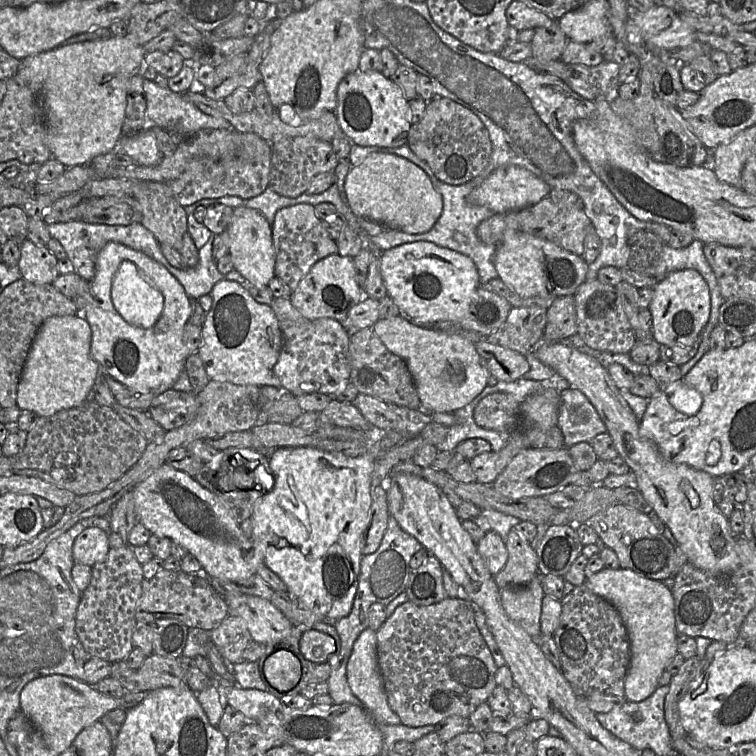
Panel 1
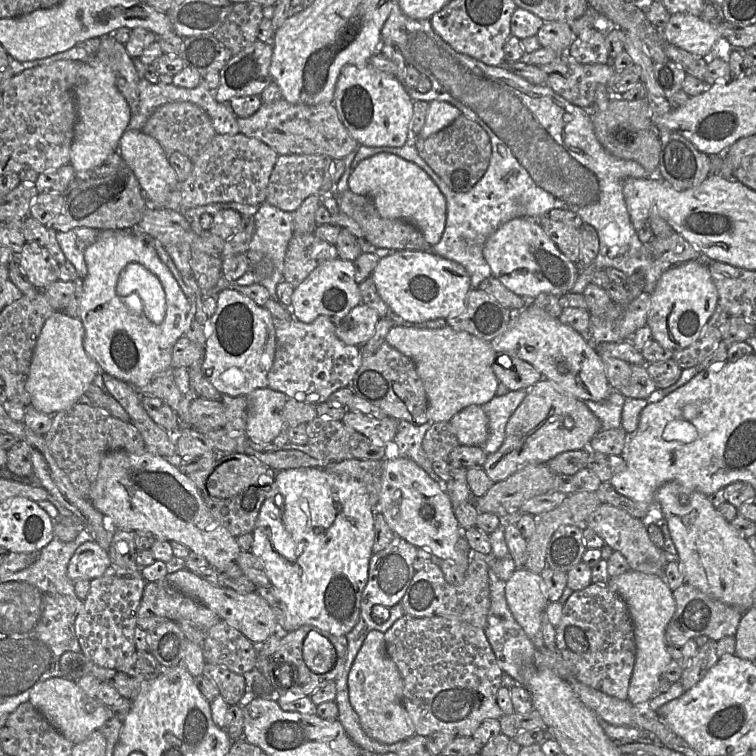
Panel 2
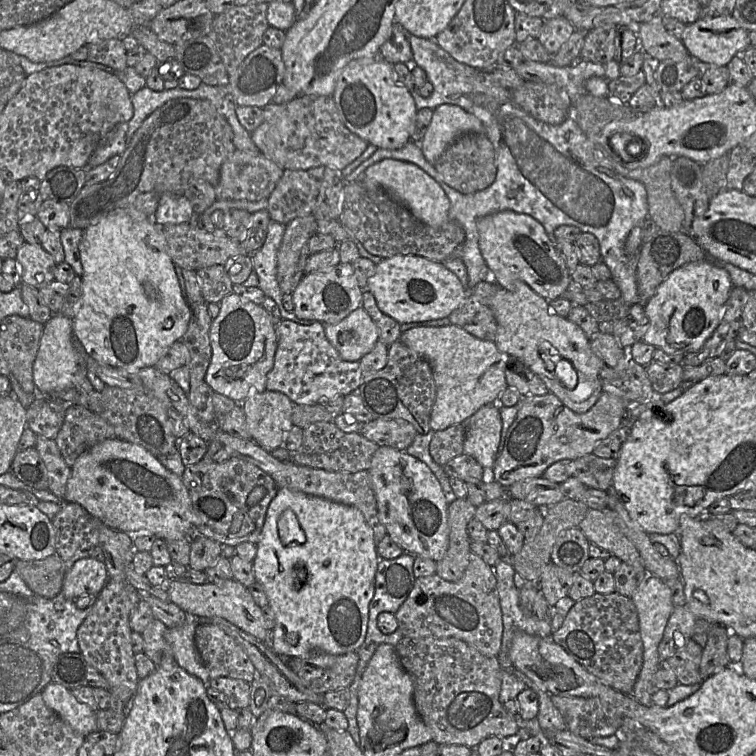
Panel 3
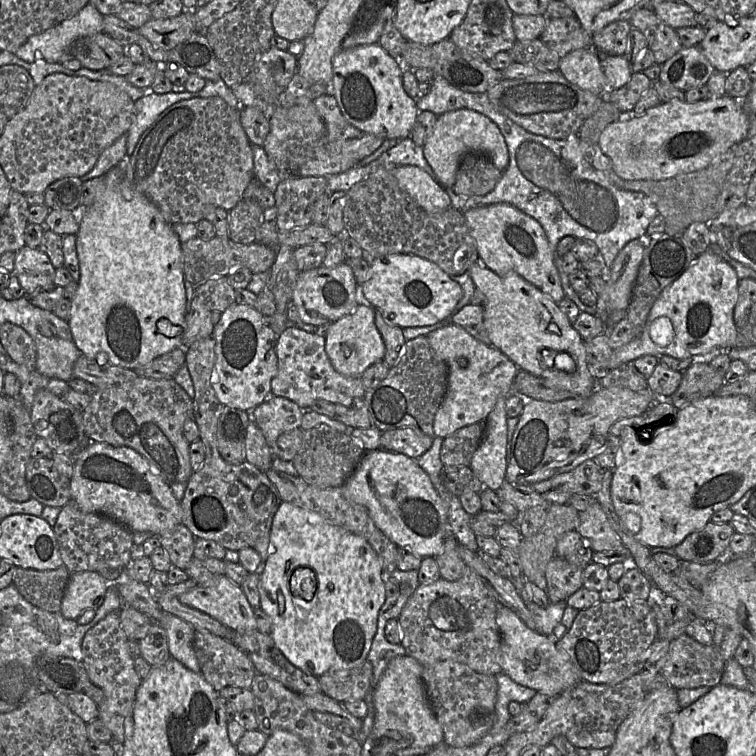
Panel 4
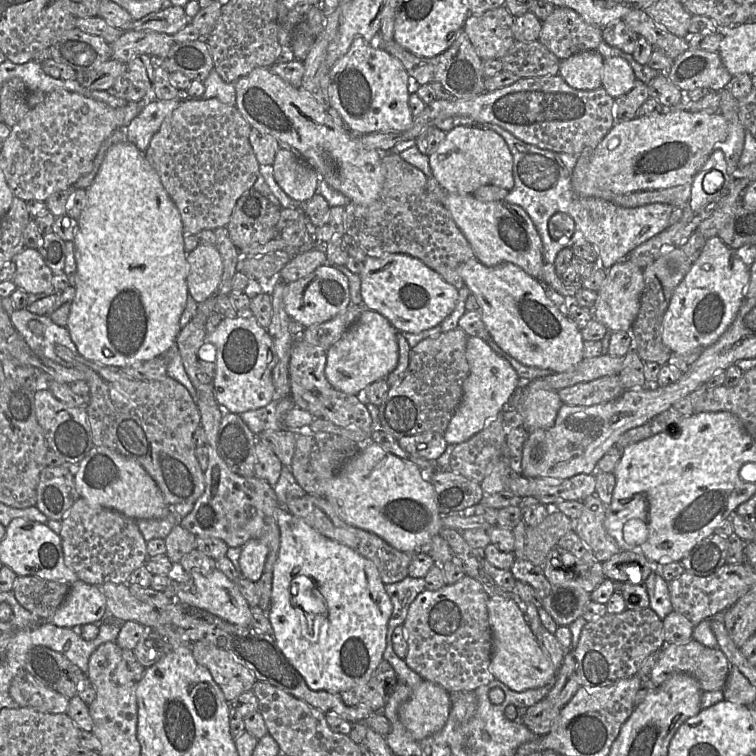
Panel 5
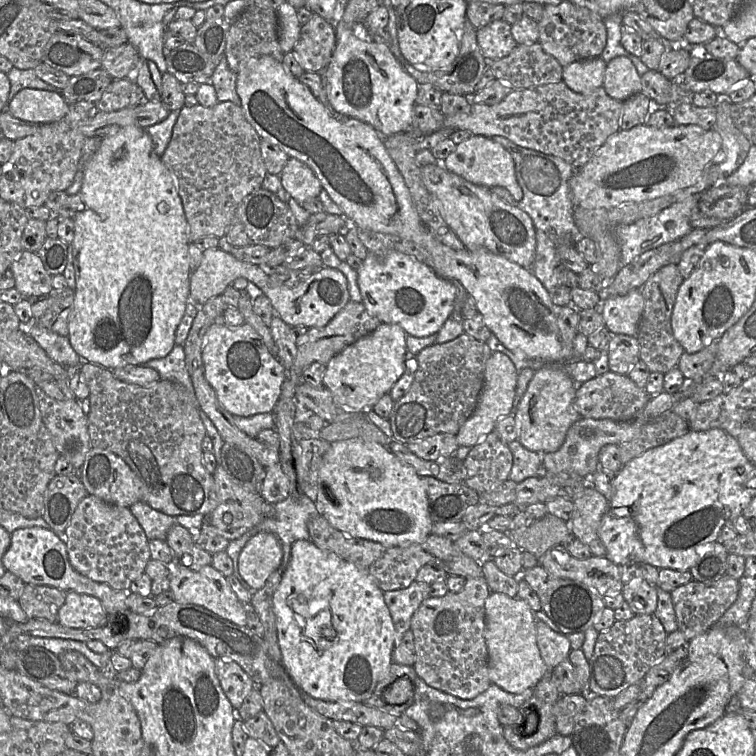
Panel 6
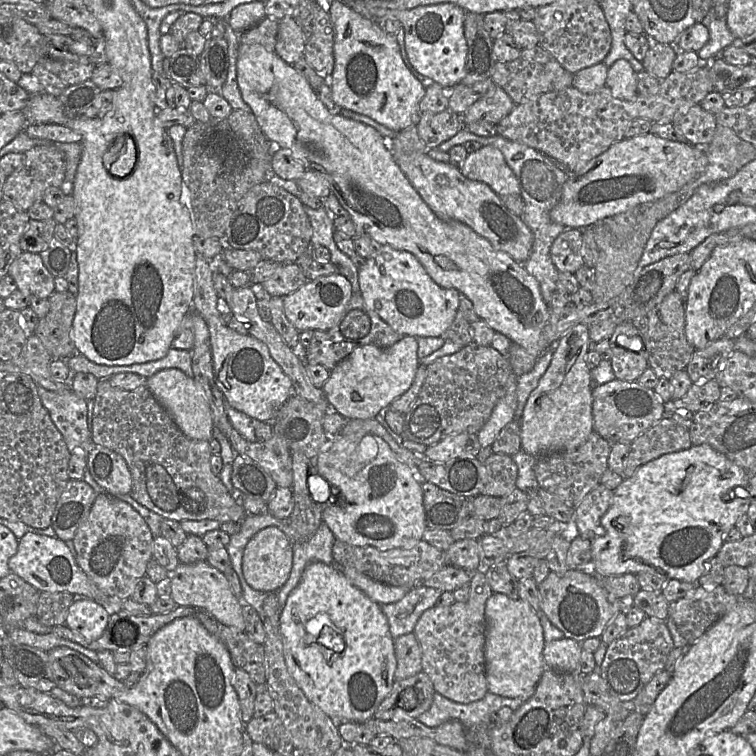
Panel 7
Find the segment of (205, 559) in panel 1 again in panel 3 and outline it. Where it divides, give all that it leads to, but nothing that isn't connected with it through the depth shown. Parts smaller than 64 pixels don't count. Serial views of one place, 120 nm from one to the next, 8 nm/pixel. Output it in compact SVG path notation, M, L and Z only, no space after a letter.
M105 439L80 455L71 468L63 501L78 503L107 527L131 535L151 533L165 541L194 539L192 502L182 478L166 469L144 447L126 440Z

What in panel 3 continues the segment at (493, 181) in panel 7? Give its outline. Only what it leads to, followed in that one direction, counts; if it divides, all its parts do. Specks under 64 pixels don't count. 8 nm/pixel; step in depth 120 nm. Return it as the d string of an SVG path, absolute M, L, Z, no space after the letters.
M442 104L433 110L431 122L419 146L426 160L434 165L452 142L469 132L484 134L482 122L457 105Z

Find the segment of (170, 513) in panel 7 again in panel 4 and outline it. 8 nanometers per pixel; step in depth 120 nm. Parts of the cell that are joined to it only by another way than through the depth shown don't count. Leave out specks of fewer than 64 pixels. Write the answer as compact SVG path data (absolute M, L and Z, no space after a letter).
M137 377L116 387L98 388L82 416L91 442L136 450L167 484L187 483L192 475L190 443L183 435L183 426L187 419L193 418L193 402L173 378Z

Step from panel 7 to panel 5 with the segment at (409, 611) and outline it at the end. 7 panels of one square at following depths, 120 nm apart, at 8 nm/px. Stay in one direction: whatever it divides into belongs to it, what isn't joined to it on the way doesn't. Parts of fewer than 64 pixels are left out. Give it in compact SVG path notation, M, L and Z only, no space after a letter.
M405 577L403 580L385 585L385 590L392 603L392 614L388 622L386 645L390 645L394 629L403 625L410 605L426 589L423 578Z

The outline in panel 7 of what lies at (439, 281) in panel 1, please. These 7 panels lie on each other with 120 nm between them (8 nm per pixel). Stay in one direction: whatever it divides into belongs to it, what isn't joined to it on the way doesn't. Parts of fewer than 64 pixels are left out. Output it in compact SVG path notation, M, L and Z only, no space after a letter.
M375 245L374 253L358 270L358 281L366 306L403 336L442 336L460 304L458 290L439 286L413 254L389 245Z

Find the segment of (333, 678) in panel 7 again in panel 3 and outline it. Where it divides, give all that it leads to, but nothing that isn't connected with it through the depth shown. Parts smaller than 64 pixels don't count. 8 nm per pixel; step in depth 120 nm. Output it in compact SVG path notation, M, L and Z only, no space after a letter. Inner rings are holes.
M279 488L276 496L272 499L268 506L263 528L256 546L257 553L254 561L252 562L254 574L256 581L263 586L276 618L276 625L272 631L272 636L270 637L270 647L273 652L282 657L297 657L302 659L306 659L310 656L311 651L322 651L331 655L342 655L349 652L357 652L366 637L369 618L369 604L374 596L375 574L378 562L381 559L377 554L373 531L367 524L363 514L352 506L306 495L302 492L293 491L287 488ZM293 518L297 518L303 532L305 533L306 540L303 544L292 543L294 536L291 534L291 520L293 520ZM297 567L304 568L307 573L306 582L300 588L296 588L295 585L295 570Z

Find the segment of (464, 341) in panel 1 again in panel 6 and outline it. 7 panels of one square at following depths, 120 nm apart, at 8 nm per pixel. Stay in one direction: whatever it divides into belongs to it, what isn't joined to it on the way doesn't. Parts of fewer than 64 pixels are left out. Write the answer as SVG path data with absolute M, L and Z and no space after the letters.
M492 351L485 364L484 381L477 406L473 414L462 424L456 434L459 446L475 446L495 429L499 419L510 415L516 393L518 373L513 362L505 354Z

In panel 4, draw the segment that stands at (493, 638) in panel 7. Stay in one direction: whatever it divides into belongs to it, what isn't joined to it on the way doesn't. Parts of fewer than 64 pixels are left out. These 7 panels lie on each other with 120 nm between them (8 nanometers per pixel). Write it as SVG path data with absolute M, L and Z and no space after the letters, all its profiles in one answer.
M499 605L496 623L501 635L498 662L503 673L516 683L550 696L558 696L577 684L581 679L568 656L562 653L555 641L530 629L511 609Z

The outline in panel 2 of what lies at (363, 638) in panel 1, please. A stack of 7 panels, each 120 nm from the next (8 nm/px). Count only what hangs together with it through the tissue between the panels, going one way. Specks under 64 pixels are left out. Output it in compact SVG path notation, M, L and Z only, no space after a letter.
M377 630L370 631L348 674L350 702L368 737L384 744L393 744L416 734L413 722L403 705L403 687L397 665L387 654L384 634Z

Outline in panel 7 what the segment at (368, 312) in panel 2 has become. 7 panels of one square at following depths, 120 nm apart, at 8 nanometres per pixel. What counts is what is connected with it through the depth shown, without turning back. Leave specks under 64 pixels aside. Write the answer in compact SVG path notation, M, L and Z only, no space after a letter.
M403 336L389 347L368 344L355 348L330 371L329 378L322 387L330 409L339 413L346 420L373 419L382 409L390 409L391 403L405 393L414 381L420 363L417 350L417 338L413 336Z

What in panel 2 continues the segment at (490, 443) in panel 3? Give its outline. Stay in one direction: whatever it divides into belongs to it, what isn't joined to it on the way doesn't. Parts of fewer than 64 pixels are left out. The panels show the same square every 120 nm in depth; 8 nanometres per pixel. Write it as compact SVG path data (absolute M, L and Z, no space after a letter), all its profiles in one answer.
M480 405L465 407L456 413L449 422L461 445L483 446L488 439L488 417Z

